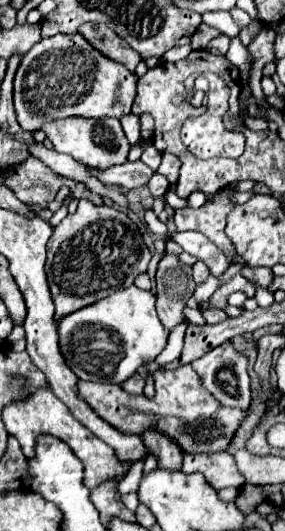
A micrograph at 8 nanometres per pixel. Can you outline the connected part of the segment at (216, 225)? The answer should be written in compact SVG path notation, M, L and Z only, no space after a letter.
M222 190L222 192L218 192L218 194L210 196L210 198L212 198L212 202L204 204L198 210L192 210L192 208L176 210L176 214L174 214L176 228L178 230L196 230L196 232L202 232L218 248L222 248L228 258L232 258L236 254L236 250L230 244L228 236L224 234L226 216L234 208L234 204L230 202L232 192Z

